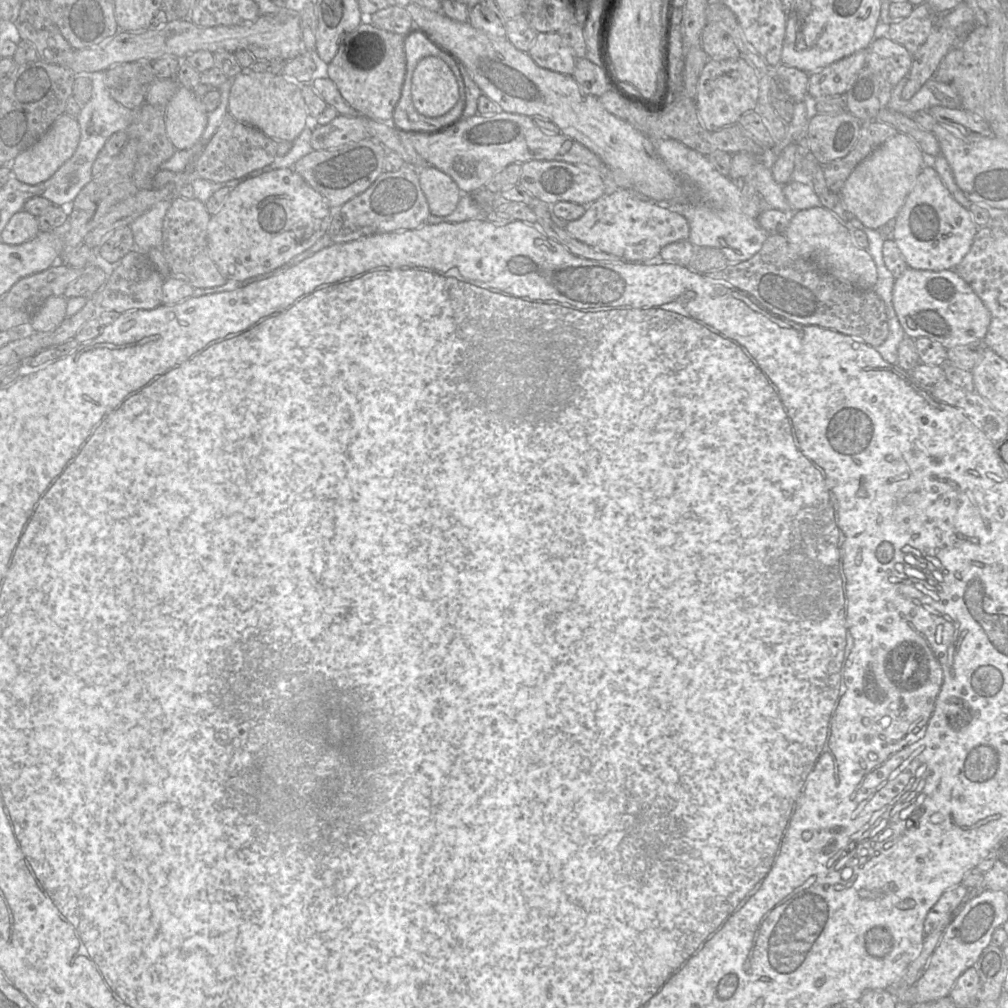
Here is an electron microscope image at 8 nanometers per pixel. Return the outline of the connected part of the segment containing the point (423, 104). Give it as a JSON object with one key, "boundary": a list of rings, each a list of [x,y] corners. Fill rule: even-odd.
{"boundary":[[[437,56],[422,58],[412,76],[412,102],[419,114],[435,121],[459,100],[458,83],[445,61]]]}

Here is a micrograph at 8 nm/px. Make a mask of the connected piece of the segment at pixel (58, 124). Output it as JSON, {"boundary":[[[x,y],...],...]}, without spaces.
{"boundary":[[[68,114],[60,115],[45,135],[32,147],[20,153],[10,164],[16,178],[28,185],[48,180],[75,153],[80,142],[80,126],[77,119]]]}

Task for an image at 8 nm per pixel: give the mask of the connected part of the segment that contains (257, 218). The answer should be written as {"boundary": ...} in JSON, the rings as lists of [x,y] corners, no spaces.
{"boundary":[[[293,168],[272,170],[231,189],[221,209],[209,220],[209,255],[225,279],[244,281],[268,273],[309,249],[327,233],[330,221],[331,208],[325,199]]]}

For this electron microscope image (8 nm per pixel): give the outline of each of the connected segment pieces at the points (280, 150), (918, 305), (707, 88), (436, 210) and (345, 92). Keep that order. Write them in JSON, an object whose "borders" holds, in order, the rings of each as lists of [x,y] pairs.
{"borders":[[[[227,112],[216,133],[204,147],[196,164],[197,179],[227,182],[242,178],[286,155],[293,142],[274,140],[258,129],[237,121]]],[[[908,267],[895,279],[893,306],[907,336],[927,337],[946,349],[983,342],[991,314],[980,297],[955,270],[917,270]]],[[[742,58],[713,60],[708,59],[697,84],[696,108],[704,127],[717,131],[738,123],[740,117],[757,110],[759,81],[753,68]]],[[[430,165],[419,169],[418,175],[430,214],[438,217],[450,215],[462,196],[462,192],[454,180]]],[[[364,20],[345,38],[328,64],[328,77],[359,115],[378,122],[389,121],[400,99],[406,74],[405,36],[378,28]]]]}

